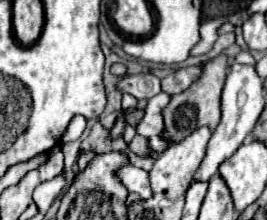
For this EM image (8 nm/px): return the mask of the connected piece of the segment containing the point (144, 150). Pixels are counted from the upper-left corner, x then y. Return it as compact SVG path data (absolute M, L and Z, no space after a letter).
M138 134L132 138L132 142L128 144L128 148L130 148L134 154L138 154L138 156L146 156L146 154L150 154L150 156L154 156L154 158L158 156L156 152L152 152L152 150L148 148L148 142L146 142L144 138L140 138Z

